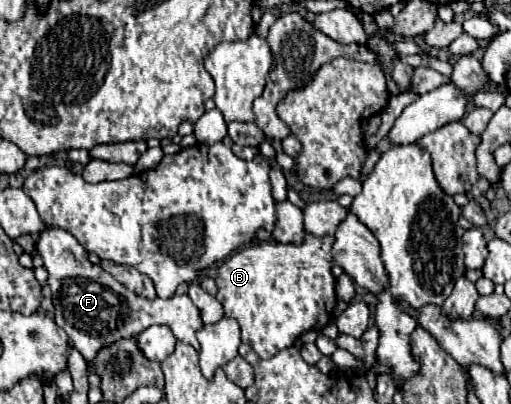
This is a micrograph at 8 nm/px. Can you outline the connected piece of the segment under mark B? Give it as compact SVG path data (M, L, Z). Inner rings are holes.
M304 233L302 243L276 243L264 241L258 245L248 245L230 255L216 271L218 299L224 305L224 315L238 321L242 329L242 341L252 345L252 349L262 357L270 359L278 351L292 347L296 339L306 331L322 331L332 319L336 309L336 277L332 273L334 235L314 237Z

